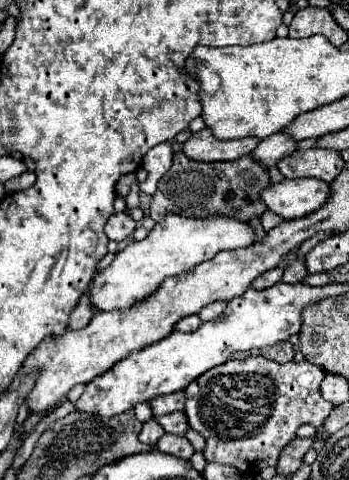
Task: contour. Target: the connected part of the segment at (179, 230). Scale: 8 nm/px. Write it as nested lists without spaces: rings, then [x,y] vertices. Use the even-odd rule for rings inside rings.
[[[172,213],[164,221],[156,223],[146,239],[126,245],[120,253],[116,253],[116,259],[106,269],[94,275],[90,285],[92,307],[96,311],[128,309],[136,301],[156,291],[158,283],[162,283],[164,277],[190,271],[198,263],[212,259],[220,251],[248,247],[254,243],[254,239],[256,235],[248,223],[224,219],[222,215],[216,215],[212,219],[188,219]]]

